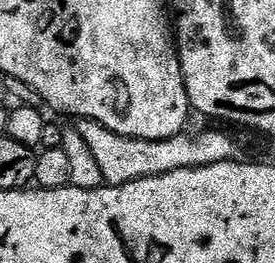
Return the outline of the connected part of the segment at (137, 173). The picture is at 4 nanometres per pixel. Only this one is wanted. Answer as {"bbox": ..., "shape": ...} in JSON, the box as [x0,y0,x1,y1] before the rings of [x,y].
{"bbox":[76,119,239,186],"shape":[[[81,119],[76,128],[98,161],[105,182],[111,186],[131,183],[148,176],[163,175],[176,169],[233,162],[239,156],[235,141],[222,131],[204,131],[196,135],[190,135],[191,132],[185,131],[170,139],[148,141],[120,137],[119,134],[104,129],[94,120]]]}

